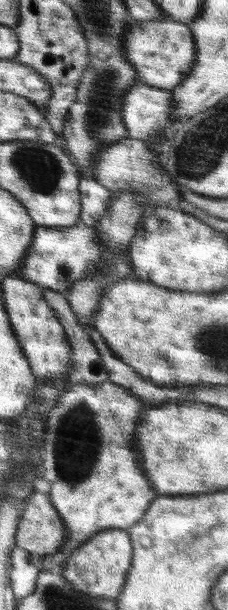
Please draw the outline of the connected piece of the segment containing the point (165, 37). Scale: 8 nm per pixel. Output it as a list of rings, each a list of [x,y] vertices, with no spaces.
[[[167,16],[163,21],[135,21],[125,31],[123,55],[135,67],[137,80],[155,88],[171,89],[191,72],[195,66],[195,37],[183,22]]]

